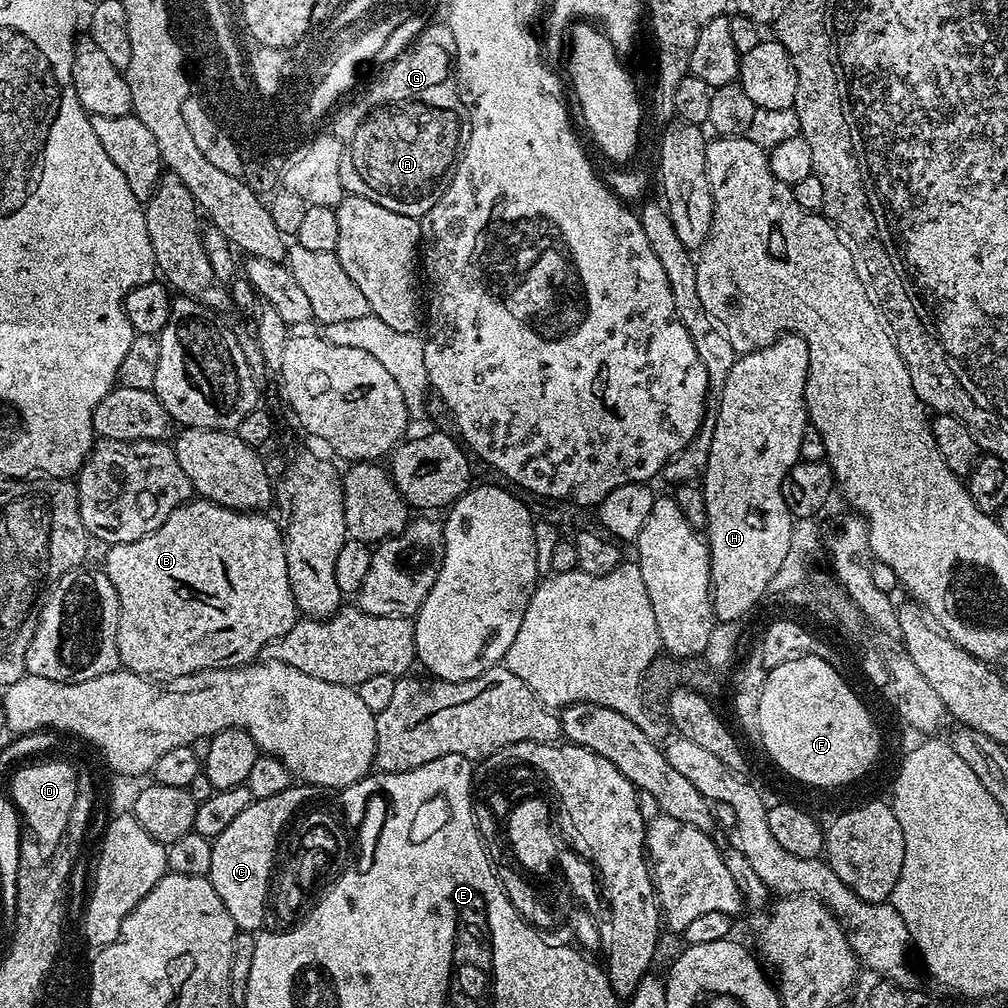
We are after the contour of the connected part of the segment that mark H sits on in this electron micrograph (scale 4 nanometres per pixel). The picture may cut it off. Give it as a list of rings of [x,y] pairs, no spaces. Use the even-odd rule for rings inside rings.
[[[785,334],[778,337],[770,346],[762,350],[754,350],[737,355],[734,366],[730,366],[730,375],[726,378],[726,386],[718,393],[720,405],[714,409],[716,425],[714,426],[714,438],[710,446],[710,458],[702,477],[702,489],[705,496],[706,518],[706,543],[708,553],[712,559],[712,609],[716,612],[717,621],[743,621],[743,616],[770,592],[775,575],[782,568],[786,556],[792,551],[791,528],[794,521],[793,514],[787,506],[784,497],[784,480],[788,472],[797,461],[800,460],[800,447],[802,446],[802,434],[810,426],[808,407],[806,406],[806,382],[808,381],[808,344],[801,336]]]

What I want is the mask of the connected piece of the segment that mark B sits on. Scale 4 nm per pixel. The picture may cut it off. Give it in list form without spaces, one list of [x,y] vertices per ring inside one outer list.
[[[193,498],[188,503],[176,508],[166,518],[158,530],[138,538],[134,542],[113,544],[104,556],[102,571],[110,578],[118,596],[120,617],[118,618],[118,654],[120,663],[127,671],[145,678],[175,678],[189,676],[195,672],[205,672],[211,668],[239,668],[242,664],[253,663],[261,655],[260,651],[282,639],[296,625],[298,609],[294,602],[294,594],[290,586],[290,574],[286,566],[286,550],[284,549],[284,534],[279,523],[259,511],[237,512],[235,508],[224,508],[213,500]]]

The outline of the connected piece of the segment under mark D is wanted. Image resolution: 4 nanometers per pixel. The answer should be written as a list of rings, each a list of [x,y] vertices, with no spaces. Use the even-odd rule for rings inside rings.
[[[48,760],[45,764],[28,762],[11,773],[10,797],[22,825],[20,830],[20,859],[25,866],[40,864],[51,851],[56,839],[66,828],[70,806],[74,801],[78,771],[64,760]]]

